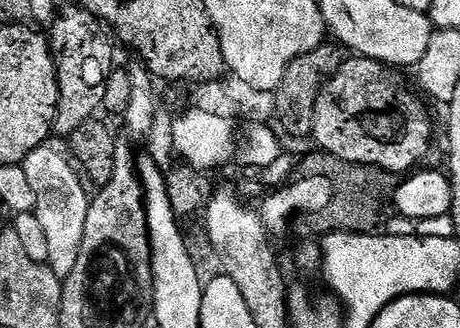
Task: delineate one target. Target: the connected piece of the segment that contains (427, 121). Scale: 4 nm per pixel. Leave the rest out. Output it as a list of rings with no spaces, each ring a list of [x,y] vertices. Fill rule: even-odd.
[[[359,56],[346,58],[339,63],[341,66],[330,74],[317,93],[311,141],[316,141],[320,145],[317,147],[323,153],[332,154],[343,162],[354,162],[358,166],[377,166],[379,170],[389,170],[397,176],[415,171],[421,165],[419,162],[427,156],[428,145],[432,142],[432,118],[428,115],[427,108],[419,102],[421,95],[412,94],[411,88],[404,83],[404,78],[400,75],[403,73],[387,66],[385,62]]]

